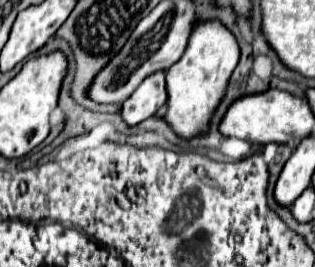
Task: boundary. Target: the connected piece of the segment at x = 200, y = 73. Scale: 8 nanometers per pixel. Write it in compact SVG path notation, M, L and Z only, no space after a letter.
M218 20L200 22L188 40L184 56L170 66L166 72L166 90L168 90L168 110L164 118L182 138L192 138L208 130L208 122L220 98L226 92L232 70L240 58L240 46L234 34Z

